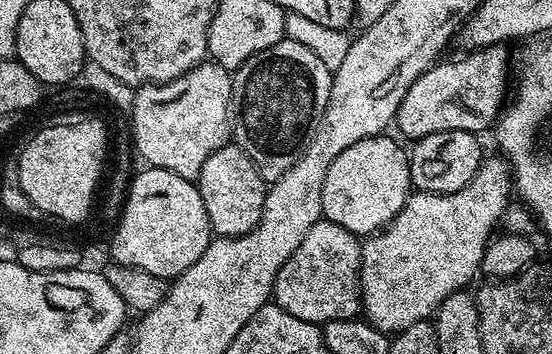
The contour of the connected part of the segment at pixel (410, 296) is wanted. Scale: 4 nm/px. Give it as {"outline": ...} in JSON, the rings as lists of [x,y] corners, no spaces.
{"outline":[[[488,156],[481,162],[479,169],[473,175],[471,182],[456,193],[424,193],[422,191],[412,192],[407,198],[407,204],[401,207],[401,211],[394,217],[390,223],[383,226],[377,233],[372,233],[362,242],[359,251],[359,295],[361,298],[361,313],[367,324],[372,325],[374,329],[381,332],[394,335],[405,331],[405,327],[413,327],[413,323],[421,323],[428,320],[438,310],[440,303],[449,299],[449,295],[466,290],[467,284],[474,279],[475,273],[480,272],[483,264],[483,256],[487,250],[487,242],[492,240],[495,228],[500,228],[503,214],[508,212],[512,197],[513,201],[513,178],[511,176],[511,167],[502,156]]]}

